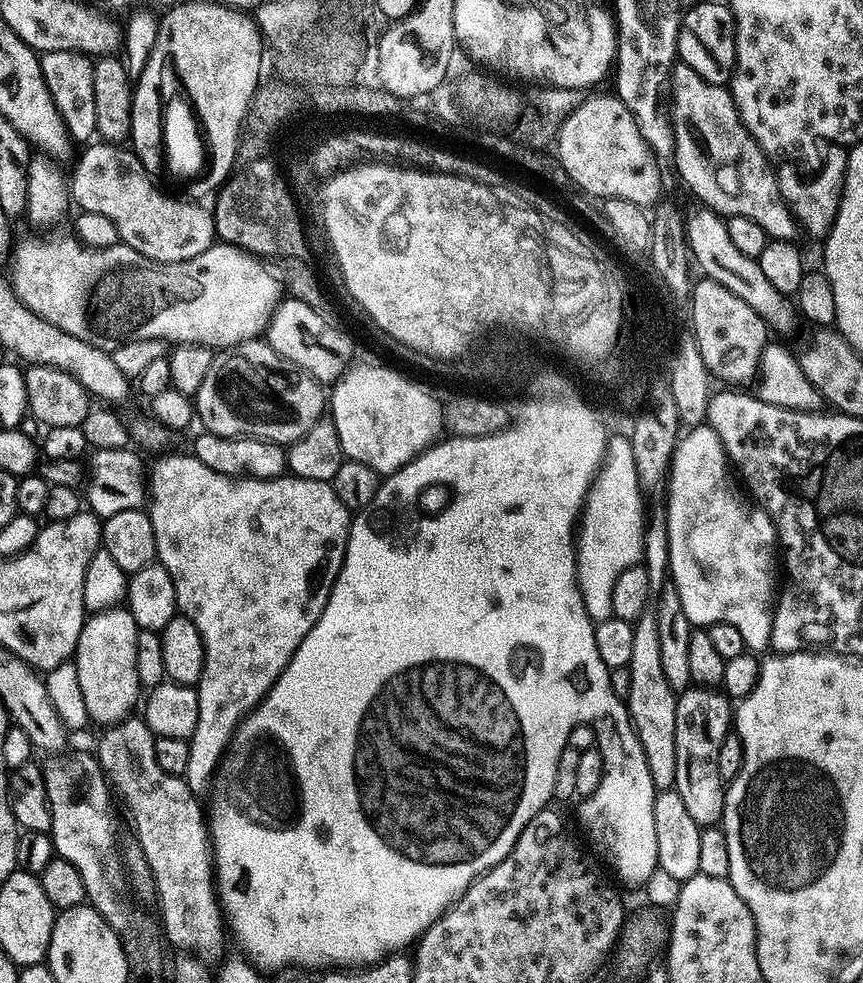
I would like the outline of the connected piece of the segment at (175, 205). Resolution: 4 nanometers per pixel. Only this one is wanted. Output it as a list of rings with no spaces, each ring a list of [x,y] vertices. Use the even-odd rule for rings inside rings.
[[[98,140],[85,148],[70,176],[71,201],[81,211],[106,214],[118,226],[124,244],[163,264],[188,261],[212,247],[216,228],[209,207],[163,194],[127,147]]]

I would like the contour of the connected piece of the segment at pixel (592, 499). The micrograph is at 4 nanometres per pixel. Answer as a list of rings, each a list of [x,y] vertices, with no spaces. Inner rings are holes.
[[[627,435],[609,439],[603,465],[588,490],[578,520],[576,584],[580,587],[586,614],[593,622],[613,619],[614,582],[627,568],[635,568],[644,554],[646,515],[640,501],[642,487],[636,472],[634,450]]]

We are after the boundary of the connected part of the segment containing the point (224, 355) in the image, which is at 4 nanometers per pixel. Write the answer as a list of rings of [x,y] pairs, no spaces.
[[[257,338],[254,340],[244,340],[241,344],[234,344],[232,347],[225,348],[216,355],[213,355],[210,370],[206,370],[206,379],[202,381],[202,386],[198,386],[198,390],[194,395],[194,403],[199,423],[204,423],[203,427],[209,432],[219,436],[253,436],[259,440],[270,440],[274,444],[287,446],[295,440],[301,440],[316,425],[317,421],[325,415],[326,388],[325,385],[321,384],[319,380],[314,379],[306,370],[302,370],[294,362],[282,358],[282,354],[278,354],[278,350],[274,350],[268,345],[267,339]]]

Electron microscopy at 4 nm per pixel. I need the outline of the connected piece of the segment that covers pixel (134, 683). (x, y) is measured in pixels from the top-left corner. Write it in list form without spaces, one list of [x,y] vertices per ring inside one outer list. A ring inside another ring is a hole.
[[[115,606],[93,612],[85,619],[78,638],[74,663],[78,670],[78,686],[82,686],[82,702],[86,702],[89,721],[111,726],[125,719],[142,696],[142,685],[136,665],[138,629],[127,607]]]

